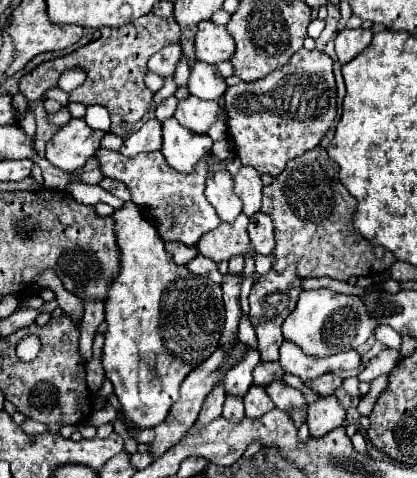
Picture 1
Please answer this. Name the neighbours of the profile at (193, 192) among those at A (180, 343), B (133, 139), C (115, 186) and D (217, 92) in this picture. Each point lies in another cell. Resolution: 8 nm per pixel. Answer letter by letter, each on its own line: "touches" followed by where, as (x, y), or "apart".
A: touches (156, 229)
B: touches (138, 154)
C: touches (124, 183)
D: apart

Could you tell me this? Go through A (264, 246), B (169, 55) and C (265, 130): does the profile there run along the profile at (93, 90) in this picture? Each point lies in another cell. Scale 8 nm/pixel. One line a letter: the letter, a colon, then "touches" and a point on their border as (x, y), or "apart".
A: apart
B: touches (158, 51)
C: apart

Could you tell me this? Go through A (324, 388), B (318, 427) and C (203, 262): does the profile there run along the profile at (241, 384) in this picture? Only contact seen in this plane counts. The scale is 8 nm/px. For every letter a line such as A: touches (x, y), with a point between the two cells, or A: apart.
A: apart
B: apart
C: apart

